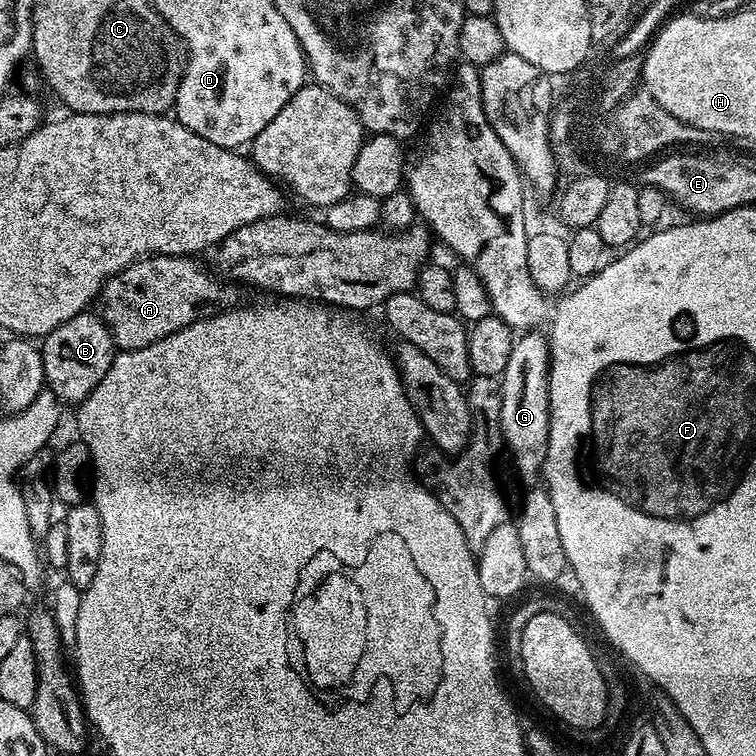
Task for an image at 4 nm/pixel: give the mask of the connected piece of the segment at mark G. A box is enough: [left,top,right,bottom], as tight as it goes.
[499,330,549,480]

